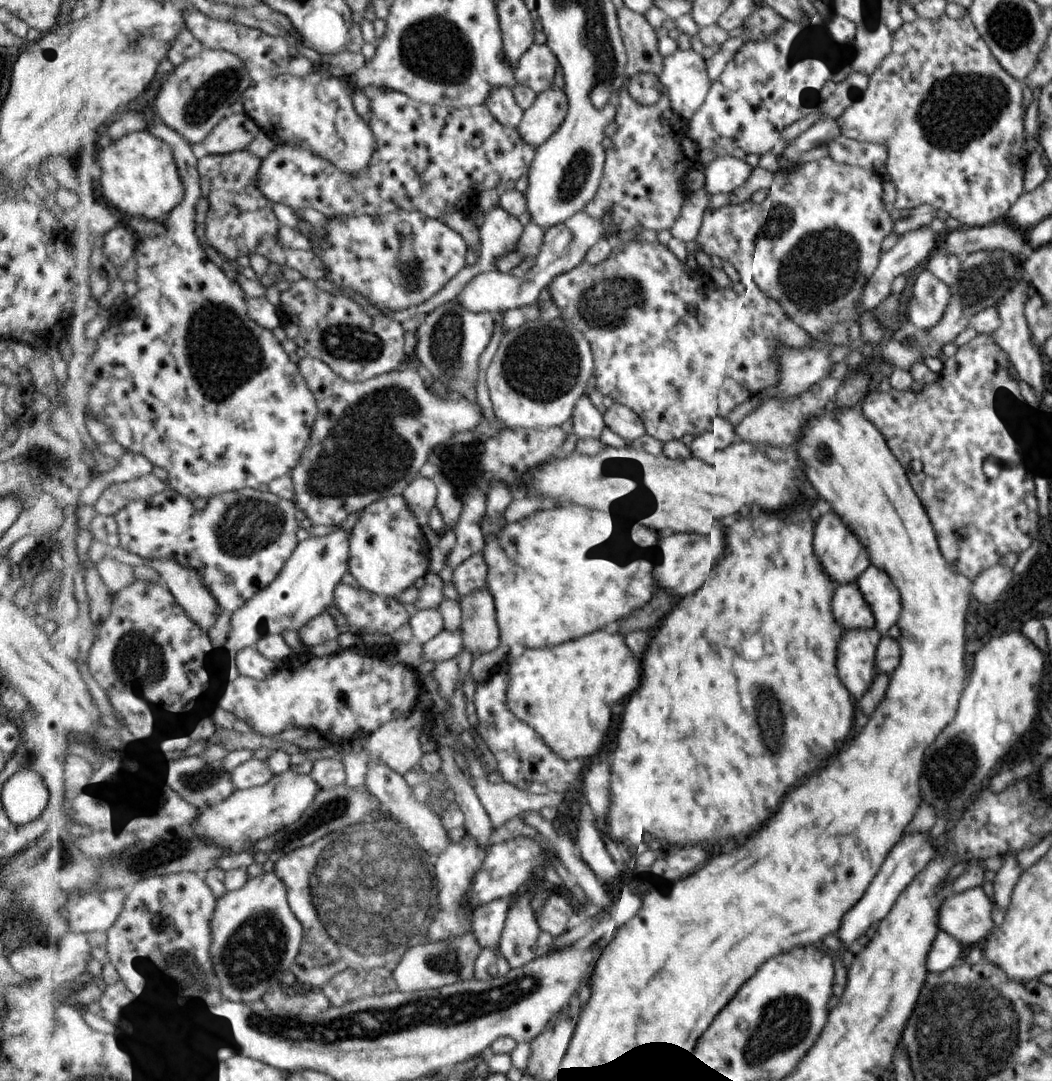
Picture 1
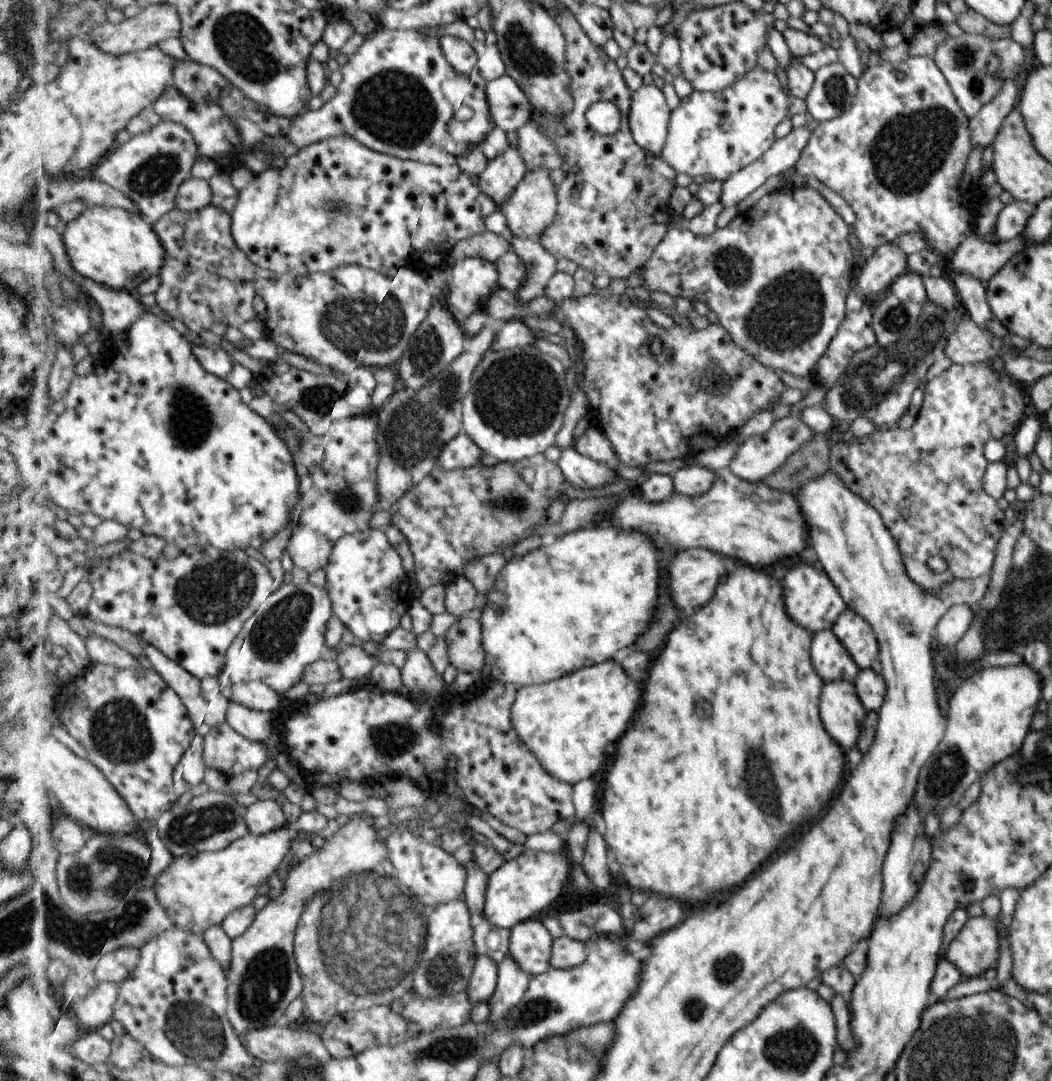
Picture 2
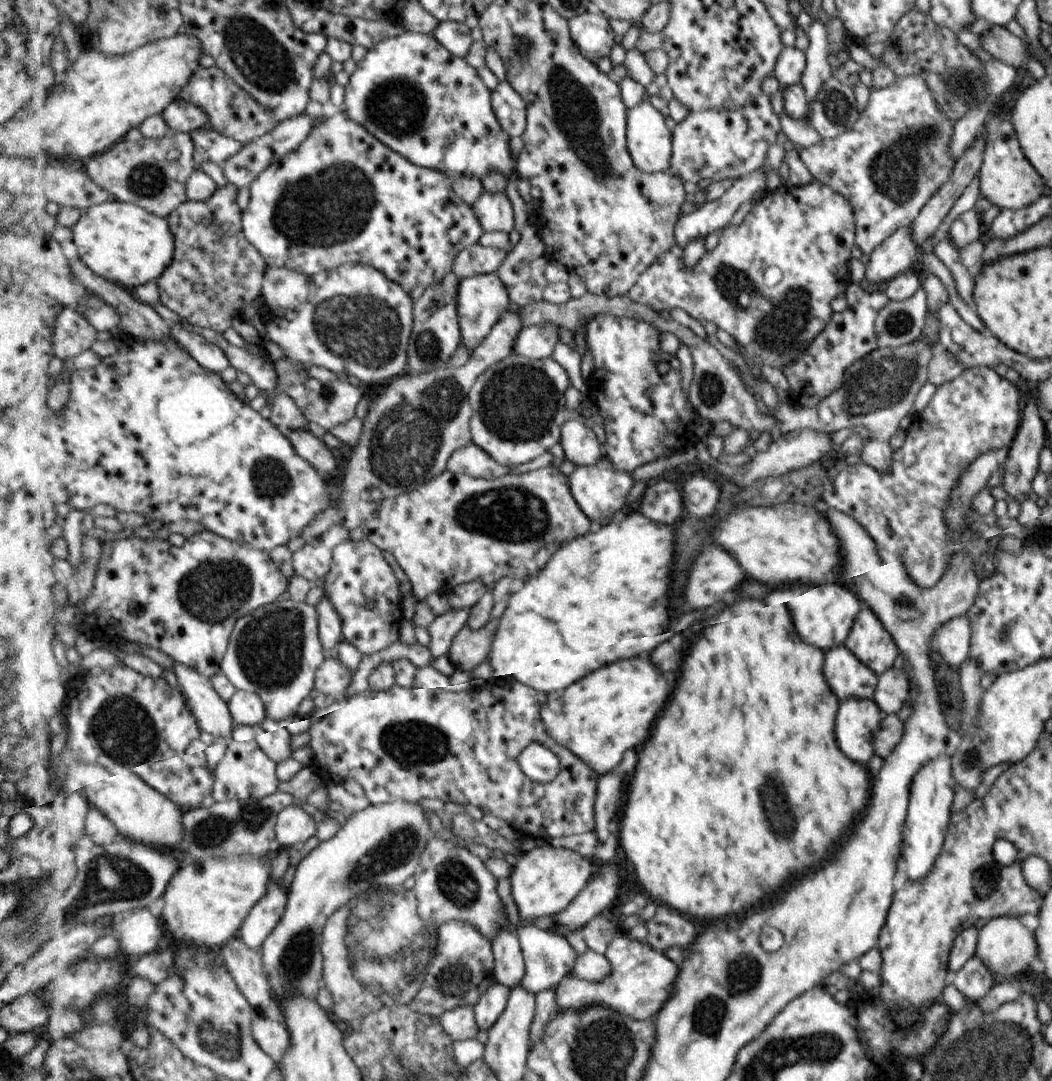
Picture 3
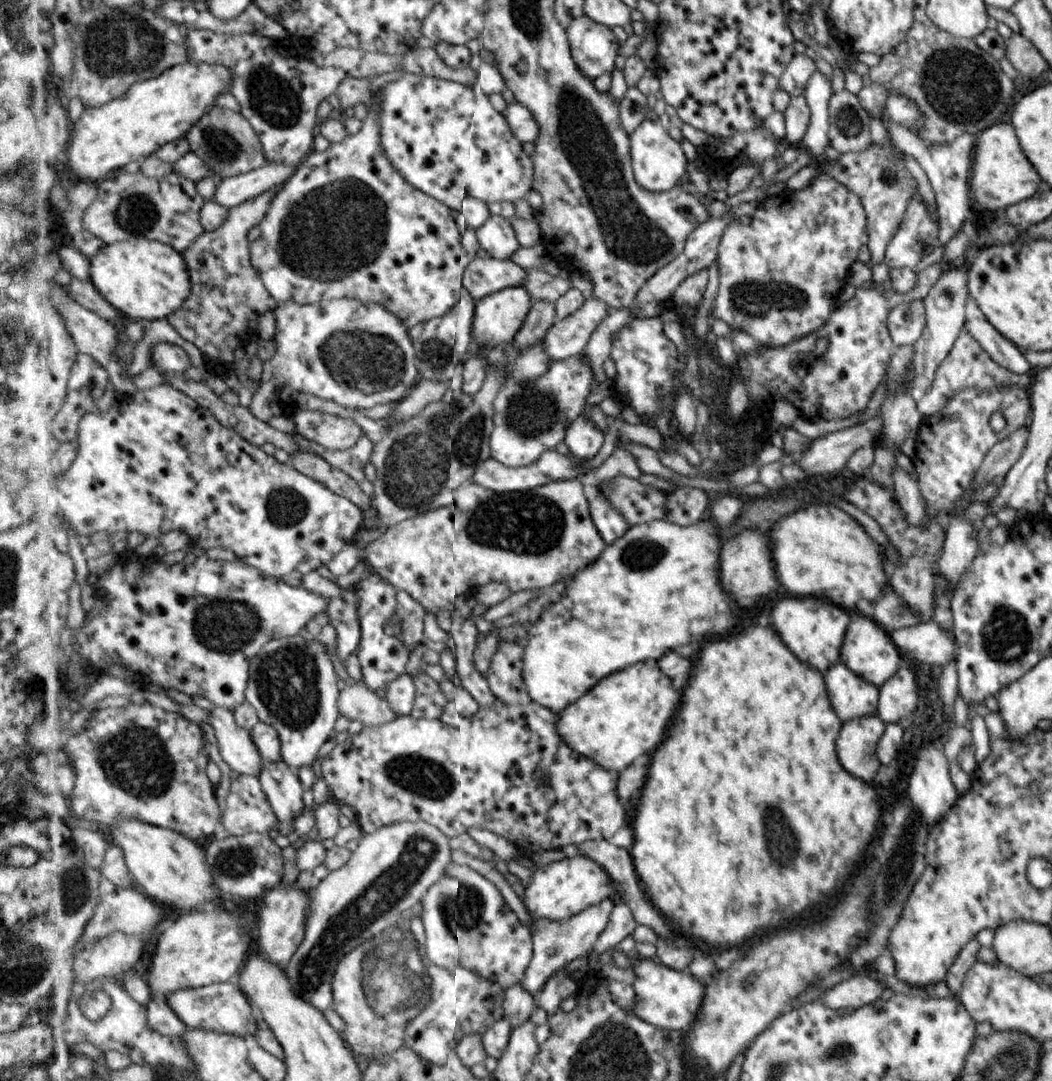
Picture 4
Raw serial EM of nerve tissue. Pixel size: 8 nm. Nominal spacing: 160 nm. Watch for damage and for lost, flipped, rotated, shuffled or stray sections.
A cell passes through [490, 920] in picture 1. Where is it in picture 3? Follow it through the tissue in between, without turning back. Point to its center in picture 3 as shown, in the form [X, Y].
[492, 1005]

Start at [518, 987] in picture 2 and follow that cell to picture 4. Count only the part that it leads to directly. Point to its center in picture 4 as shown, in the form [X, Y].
[513, 1068]

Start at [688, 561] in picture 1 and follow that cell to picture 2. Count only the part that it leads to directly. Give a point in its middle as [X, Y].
[695, 574]

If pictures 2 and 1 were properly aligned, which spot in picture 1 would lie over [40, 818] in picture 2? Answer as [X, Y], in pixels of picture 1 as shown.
[61, 750]

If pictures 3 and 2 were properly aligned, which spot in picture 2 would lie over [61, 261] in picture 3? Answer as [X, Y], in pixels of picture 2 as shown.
[62, 267]

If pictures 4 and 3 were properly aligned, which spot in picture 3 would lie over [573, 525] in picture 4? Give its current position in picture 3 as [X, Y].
[564, 518]

